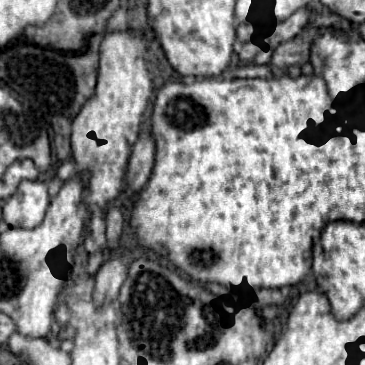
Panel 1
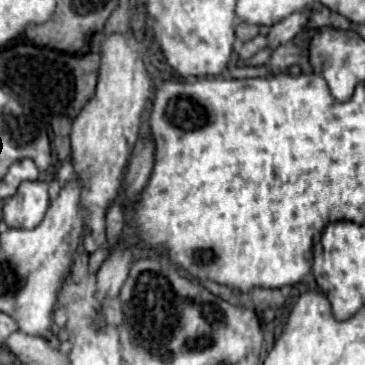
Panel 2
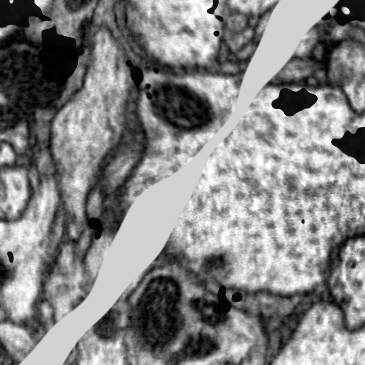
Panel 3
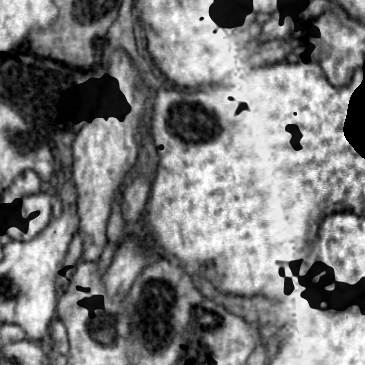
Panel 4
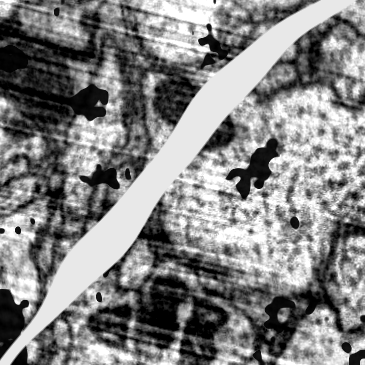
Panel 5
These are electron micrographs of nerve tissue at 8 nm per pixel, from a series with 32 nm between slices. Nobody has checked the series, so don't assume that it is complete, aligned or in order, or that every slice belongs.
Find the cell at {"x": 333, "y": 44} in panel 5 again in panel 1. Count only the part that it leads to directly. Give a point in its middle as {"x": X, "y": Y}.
{"x": 344, "y": 65}

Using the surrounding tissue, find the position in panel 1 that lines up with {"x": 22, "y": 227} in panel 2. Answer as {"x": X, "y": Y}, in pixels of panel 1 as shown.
{"x": 22, "y": 227}

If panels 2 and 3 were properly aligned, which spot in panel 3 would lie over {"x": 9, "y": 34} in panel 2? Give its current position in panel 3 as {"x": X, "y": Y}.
{"x": 6, "y": 32}

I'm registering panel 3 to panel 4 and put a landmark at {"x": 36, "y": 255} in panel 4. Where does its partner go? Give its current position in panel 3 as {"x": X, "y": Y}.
{"x": 21, "y": 236}

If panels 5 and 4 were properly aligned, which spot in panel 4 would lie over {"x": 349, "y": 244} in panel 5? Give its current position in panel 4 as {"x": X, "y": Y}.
{"x": 336, "y": 224}

